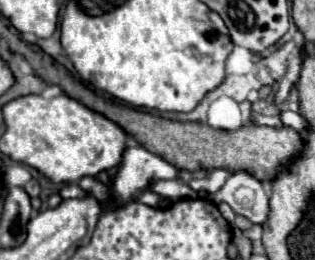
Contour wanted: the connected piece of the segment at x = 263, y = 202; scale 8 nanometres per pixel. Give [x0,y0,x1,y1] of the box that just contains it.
[207,170,269,224]

